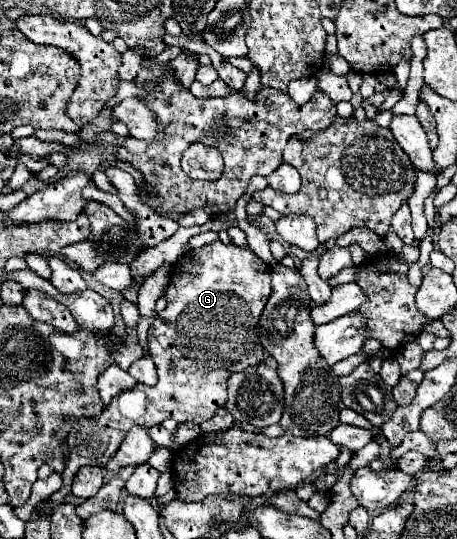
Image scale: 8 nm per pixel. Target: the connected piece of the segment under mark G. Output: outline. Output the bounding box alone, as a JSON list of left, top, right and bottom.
[52,241,270,501]

